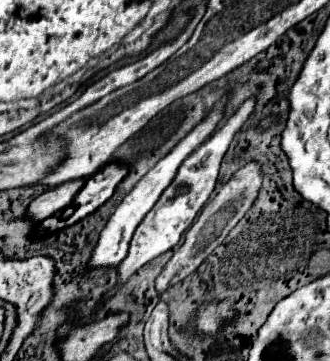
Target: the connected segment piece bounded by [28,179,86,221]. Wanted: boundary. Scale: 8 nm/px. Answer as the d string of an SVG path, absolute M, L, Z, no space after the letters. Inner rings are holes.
M72 179L68 183L62 183L54 189L48 189L44 191L42 195L38 195L30 207L28 207L28 213L36 219L36 221L44 221L46 217L54 215L56 211L68 207L72 203L72 199L78 195L78 191L84 187L86 179Z

